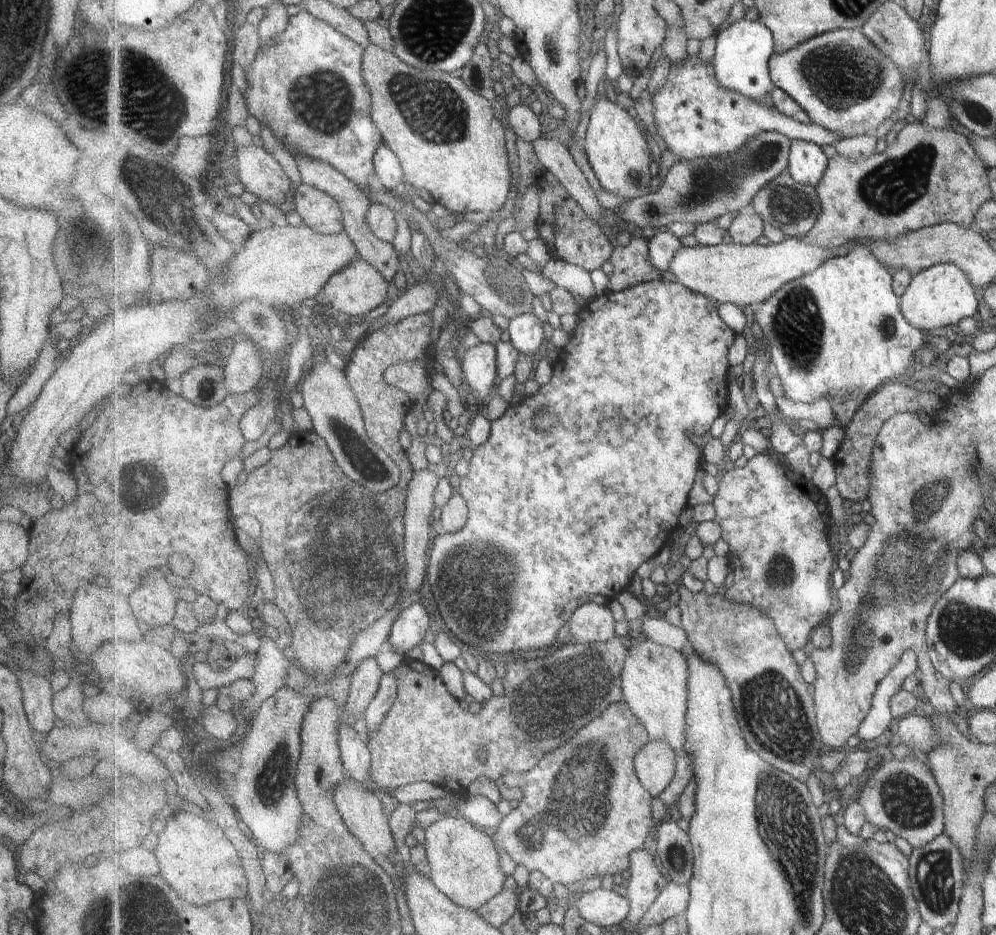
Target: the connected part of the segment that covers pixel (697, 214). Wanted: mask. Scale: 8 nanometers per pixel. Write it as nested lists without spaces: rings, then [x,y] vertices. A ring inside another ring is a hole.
[[[763,132],[743,148],[721,154],[715,160],[695,158],[693,162],[676,162],[667,171],[658,191],[626,202],[610,212],[612,218],[637,224],[646,233],[654,233],[673,222],[701,225],[731,212],[749,211],[755,196],[771,184],[771,180],[788,171],[792,142],[779,132]]]

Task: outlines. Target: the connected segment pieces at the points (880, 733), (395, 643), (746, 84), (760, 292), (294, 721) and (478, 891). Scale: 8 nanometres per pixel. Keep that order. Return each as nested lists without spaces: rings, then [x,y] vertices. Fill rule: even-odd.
[[[906,650],[896,668],[880,682],[872,702],[872,710],[857,734],[867,745],[884,741],[893,730],[892,722],[895,718],[890,703],[892,696],[901,690],[903,680],[917,669],[916,656]]]
[[[419,598],[417,604],[405,608],[400,612],[398,620],[393,624],[391,636],[389,636],[388,644],[391,648],[406,660],[407,654],[425,642],[425,632],[429,628],[429,616],[425,606]]]
[[[741,19],[716,35],[716,53],[711,61],[723,88],[737,90],[753,100],[764,101],[765,96],[776,86],[769,72],[769,62],[774,53],[772,31],[759,20],[749,22]]]
[[[787,237],[779,244],[737,246],[732,242],[718,246],[697,245],[682,247],[669,264],[676,282],[711,300],[732,303],[741,309],[761,304],[772,298],[780,289],[803,276],[813,274],[827,261],[837,258],[833,247],[811,246],[802,238]]]
[[[281,690],[259,710],[257,720],[247,736],[242,736],[242,766],[235,774],[231,795],[240,819],[250,829],[257,853],[271,852],[286,856],[287,848],[299,842],[304,809],[296,790],[296,775],[302,756],[302,725],[310,704],[315,700],[312,690],[295,692]]]
[[[441,818],[426,830],[426,848],[430,877],[439,890],[458,906],[479,911],[485,902],[504,891],[507,876],[499,862],[499,850],[489,833],[475,827],[465,818]]]

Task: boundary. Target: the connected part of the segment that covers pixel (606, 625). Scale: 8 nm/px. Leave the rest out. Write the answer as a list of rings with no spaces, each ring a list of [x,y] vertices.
[[[595,602],[583,604],[573,612],[569,638],[579,643],[611,642],[615,636],[615,618],[607,606]]]

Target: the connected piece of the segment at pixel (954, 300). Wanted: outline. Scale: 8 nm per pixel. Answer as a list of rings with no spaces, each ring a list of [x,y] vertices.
[[[947,263],[930,266],[912,276],[908,287],[900,295],[902,314],[917,330],[930,331],[956,325],[963,318],[971,318],[977,310],[971,286],[958,266]]]

